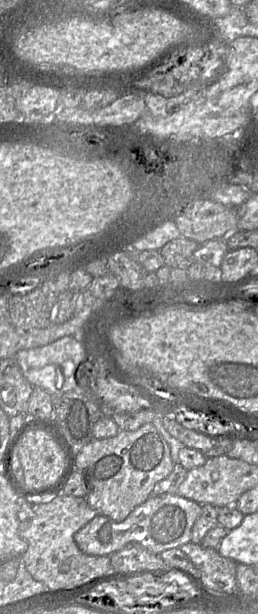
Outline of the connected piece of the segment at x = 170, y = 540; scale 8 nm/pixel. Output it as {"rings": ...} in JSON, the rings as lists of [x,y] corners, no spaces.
{"rings":[[[177,493],[151,495],[121,522],[97,514],[74,534],[74,540],[83,553],[93,556],[109,556],[128,543],[139,543],[149,552],[160,554],[190,542],[192,527],[201,513],[201,504]]]}

